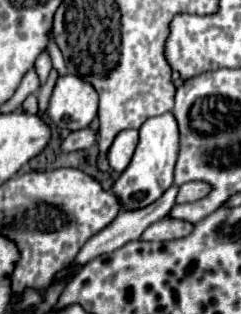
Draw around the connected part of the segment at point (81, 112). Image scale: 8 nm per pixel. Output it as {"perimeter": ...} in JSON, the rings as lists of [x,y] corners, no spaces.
{"perimeter":[[[64,75],[58,79],[50,97],[48,115],[58,129],[80,131],[86,129],[98,113],[98,93],[90,83]]]}

